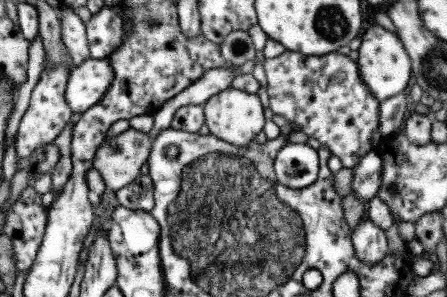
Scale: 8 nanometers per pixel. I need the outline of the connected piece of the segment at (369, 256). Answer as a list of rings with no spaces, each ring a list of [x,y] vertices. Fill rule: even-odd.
[[[366,216],[351,230],[351,242],[360,261],[368,265],[378,263],[389,252],[384,230]]]

